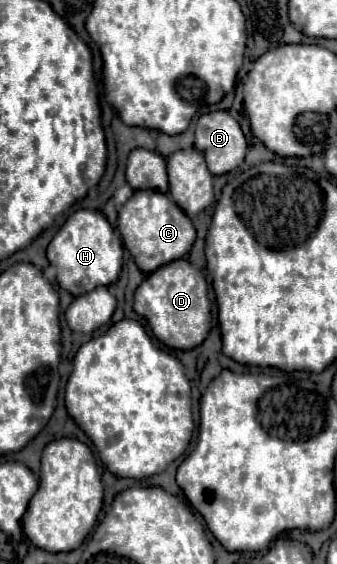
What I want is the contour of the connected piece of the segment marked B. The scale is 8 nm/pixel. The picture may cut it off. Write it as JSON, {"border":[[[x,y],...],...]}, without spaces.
{"border":[[[217,110],[199,116],[195,148],[203,152],[209,172],[221,176],[243,164],[248,144],[237,120],[229,112]]]}

